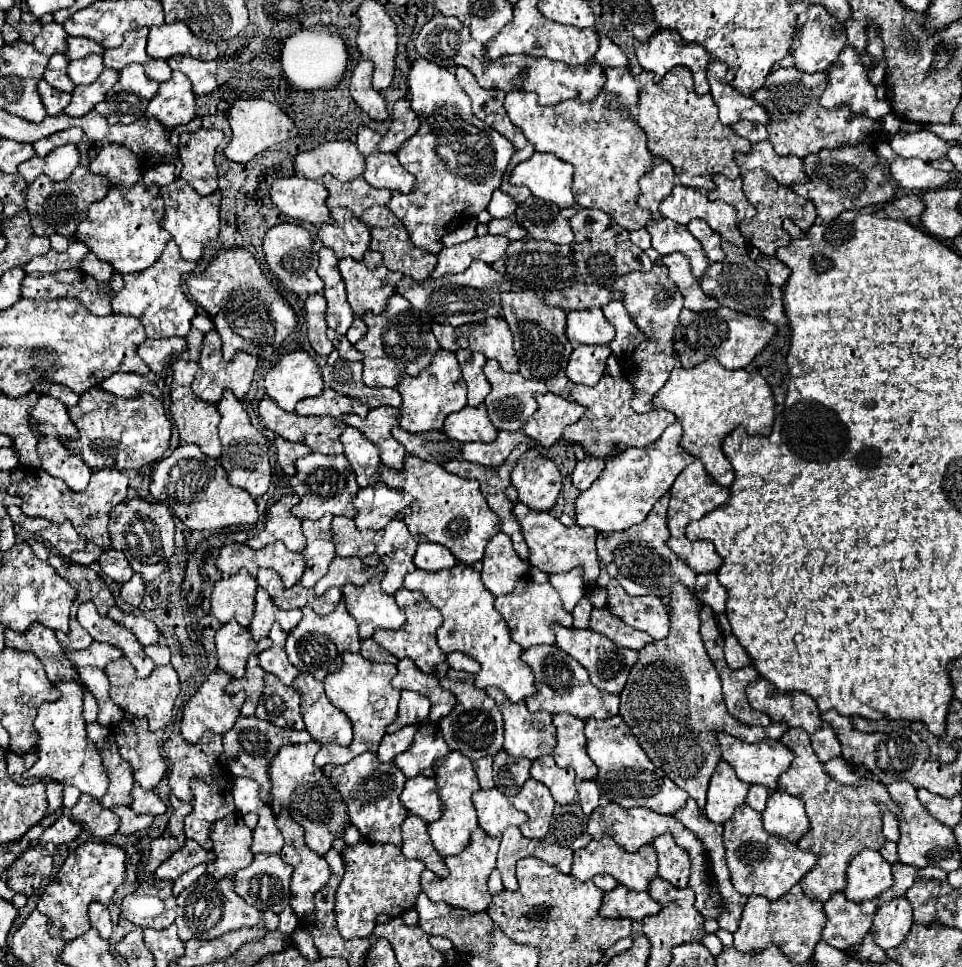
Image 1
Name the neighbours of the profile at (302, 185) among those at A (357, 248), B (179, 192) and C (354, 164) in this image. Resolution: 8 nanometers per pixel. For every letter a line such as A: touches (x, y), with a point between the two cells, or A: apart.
A: touches (329, 221)
B: apart
C: touches (308, 178)

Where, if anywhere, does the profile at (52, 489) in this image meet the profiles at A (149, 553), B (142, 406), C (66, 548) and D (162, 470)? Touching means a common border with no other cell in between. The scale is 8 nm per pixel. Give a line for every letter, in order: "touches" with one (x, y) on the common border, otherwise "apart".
A: touches (108, 520)
B: touches (108, 467)
C: touches (59, 523)
D: apart

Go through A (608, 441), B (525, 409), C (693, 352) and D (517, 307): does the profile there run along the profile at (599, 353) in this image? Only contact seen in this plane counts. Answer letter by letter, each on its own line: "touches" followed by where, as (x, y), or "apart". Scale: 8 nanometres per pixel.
A: touches (590, 385)
B: apart
C: apart
D: touches (567, 363)

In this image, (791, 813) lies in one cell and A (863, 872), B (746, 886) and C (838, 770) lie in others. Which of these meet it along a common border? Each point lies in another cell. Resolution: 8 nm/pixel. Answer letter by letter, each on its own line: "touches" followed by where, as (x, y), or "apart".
A: apart
B: touches (773, 833)
C: apart

